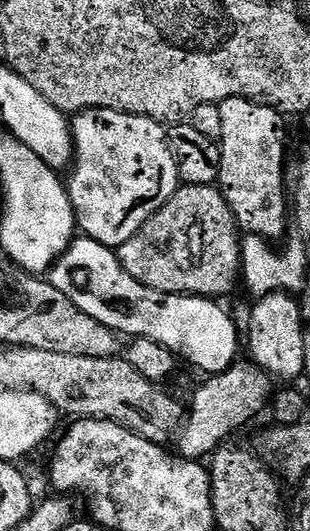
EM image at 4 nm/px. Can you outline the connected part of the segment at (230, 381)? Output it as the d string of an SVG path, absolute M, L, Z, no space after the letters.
M237 360L226 372L211 375L197 388L196 395L192 398L192 406L190 402L187 407L184 425L178 434L179 453L193 460L207 459L231 439L228 437L235 430L242 429L251 418L258 417L263 410L265 413L273 393L272 375L248 360Z

